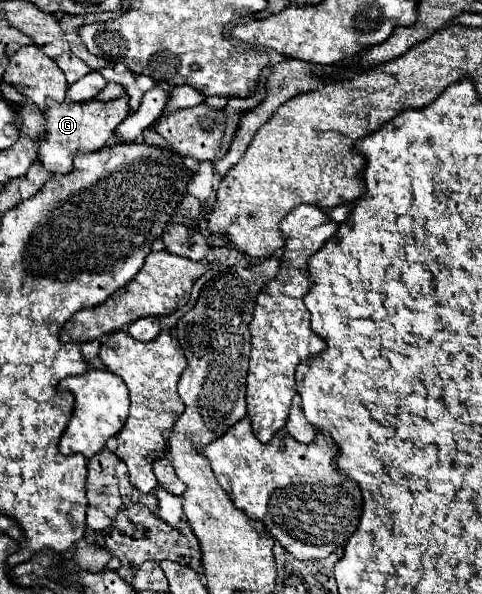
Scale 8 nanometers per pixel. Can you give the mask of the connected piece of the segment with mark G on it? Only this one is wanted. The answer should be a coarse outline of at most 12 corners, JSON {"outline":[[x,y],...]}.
{"outline":[[128,97],[50,103],[40,165],[68,173],[104,147]]}

